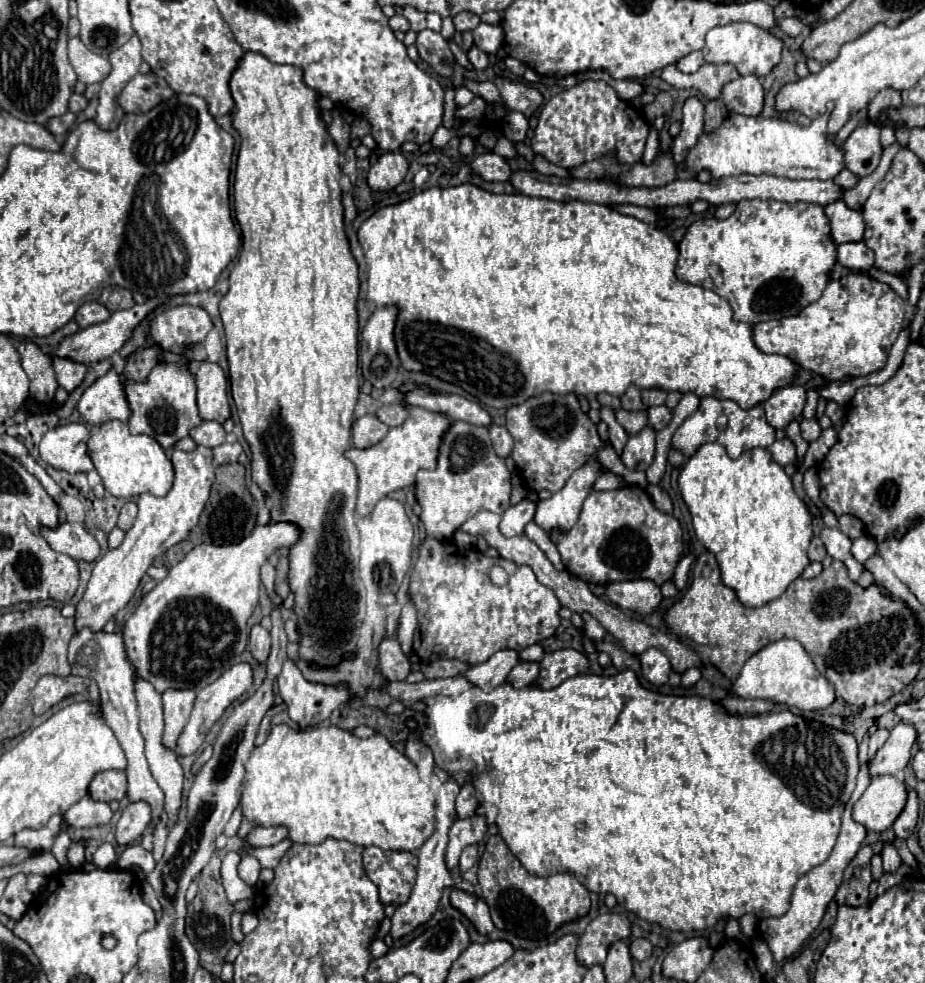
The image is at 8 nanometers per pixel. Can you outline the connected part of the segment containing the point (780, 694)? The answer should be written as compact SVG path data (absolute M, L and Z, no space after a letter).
M778 640L766 644L744 664L734 694L740 698L762 698L774 704L796 706L798 710L822 710L834 702L834 686L816 670L808 652L796 640Z

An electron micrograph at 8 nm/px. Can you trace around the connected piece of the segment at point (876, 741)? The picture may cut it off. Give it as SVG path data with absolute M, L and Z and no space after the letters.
M878 728L872 736L870 736L870 756L876 754L876 750L886 742L888 738L888 730L886 728Z

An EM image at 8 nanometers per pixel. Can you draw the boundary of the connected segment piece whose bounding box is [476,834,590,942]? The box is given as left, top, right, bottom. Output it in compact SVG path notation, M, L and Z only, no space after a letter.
M499 834L490 837L485 845L478 862L477 879L476 895L482 896L488 904L494 926L514 932L520 938L546 940L556 928L586 916L590 910L590 894L572 874L562 872L548 878L528 874Z

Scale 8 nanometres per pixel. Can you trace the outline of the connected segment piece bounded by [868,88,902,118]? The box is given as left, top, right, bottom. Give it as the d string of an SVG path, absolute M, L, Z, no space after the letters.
M886 88L886 90L878 92L878 94L874 96L874 100L870 102L870 106L868 106L868 116L878 118L878 114L880 114L884 108L900 106L900 104L902 104L900 92L898 92L898 90L894 90L894 88Z

